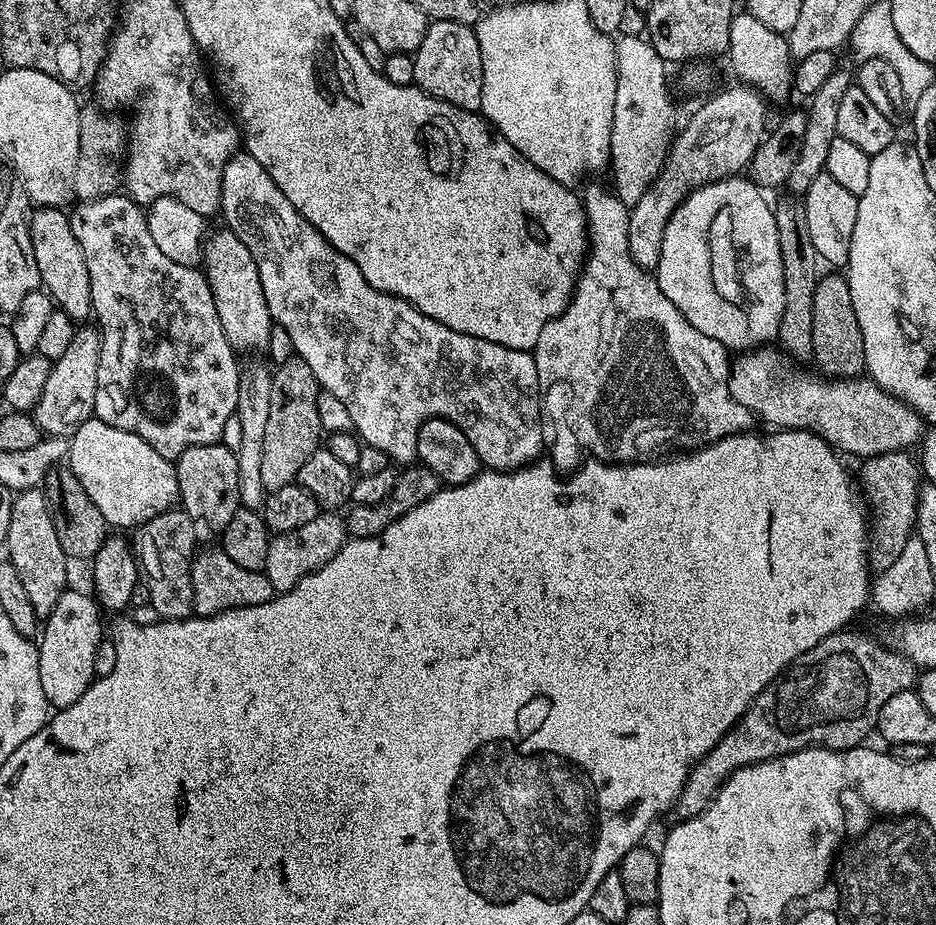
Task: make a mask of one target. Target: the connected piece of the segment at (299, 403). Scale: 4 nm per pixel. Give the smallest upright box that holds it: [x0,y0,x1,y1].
[260,354,324,493]

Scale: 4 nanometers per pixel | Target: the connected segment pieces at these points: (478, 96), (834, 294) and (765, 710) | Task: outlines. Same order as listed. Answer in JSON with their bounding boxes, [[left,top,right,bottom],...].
[[414,20,482,112],[811,275,865,380],[674,630,918,818]]

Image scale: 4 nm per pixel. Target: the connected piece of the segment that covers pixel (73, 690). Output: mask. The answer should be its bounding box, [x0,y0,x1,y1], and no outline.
[38,590,102,710]

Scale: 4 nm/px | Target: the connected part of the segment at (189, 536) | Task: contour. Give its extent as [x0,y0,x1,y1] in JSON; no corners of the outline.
[130,510,198,620]

